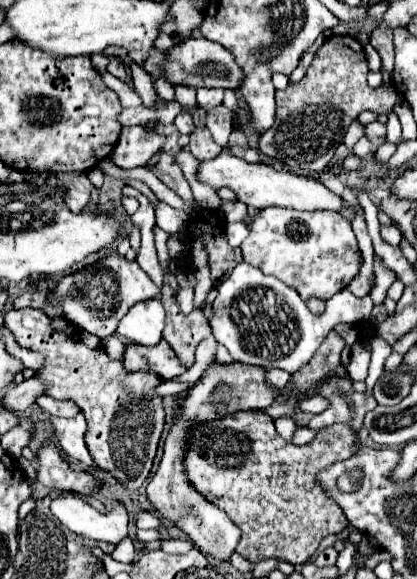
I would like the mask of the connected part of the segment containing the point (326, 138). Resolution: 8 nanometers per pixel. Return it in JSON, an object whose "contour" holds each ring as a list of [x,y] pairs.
{"contour":[[[331,34],[325,44],[317,50],[305,78],[299,82],[289,82],[289,86],[281,92],[275,92],[277,98],[277,122],[273,130],[265,132],[259,138],[259,154],[279,160],[291,172],[309,174],[311,166],[323,162],[333,156],[335,148],[343,142],[343,136],[349,124],[365,110],[383,114],[391,112],[397,100],[397,92],[391,86],[371,88],[367,84],[367,58],[363,52],[363,44],[347,34]]]}

